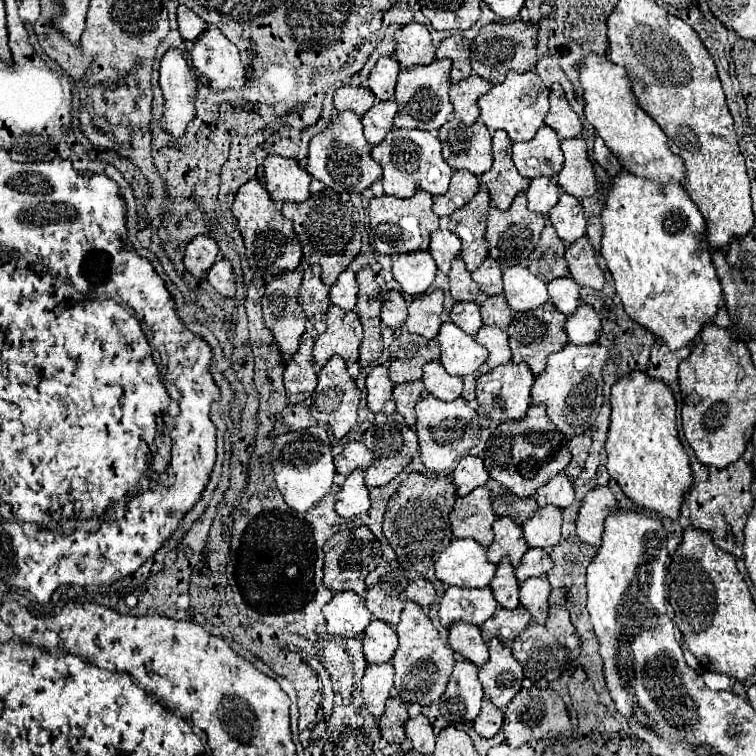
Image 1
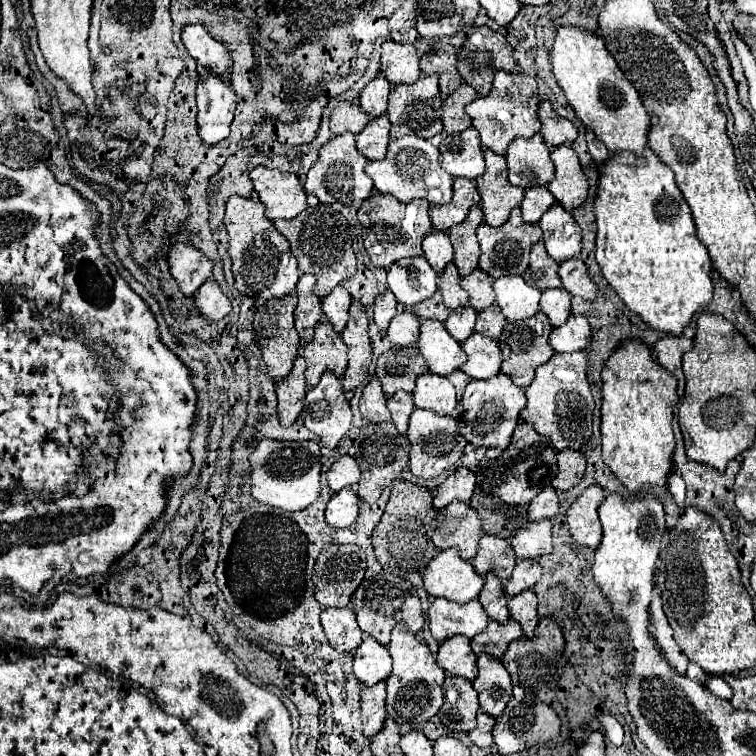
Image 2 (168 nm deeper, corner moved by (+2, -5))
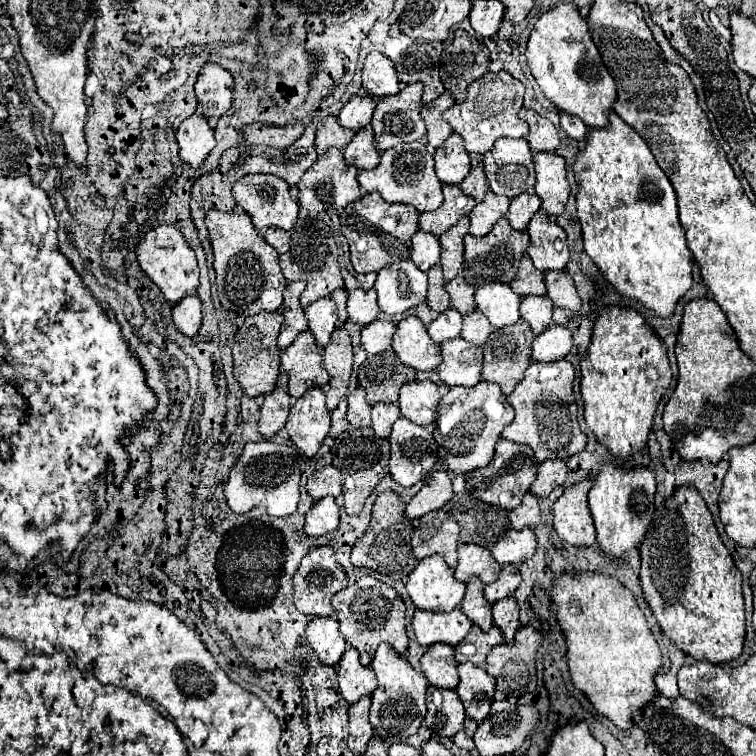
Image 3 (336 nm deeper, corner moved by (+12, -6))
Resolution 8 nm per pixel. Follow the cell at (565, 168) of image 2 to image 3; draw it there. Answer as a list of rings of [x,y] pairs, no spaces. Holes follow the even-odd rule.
[[[556,152],[534,154],[536,194],[542,198],[542,208],[550,216],[564,212],[570,198],[570,184],[566,178],[566,162]]]

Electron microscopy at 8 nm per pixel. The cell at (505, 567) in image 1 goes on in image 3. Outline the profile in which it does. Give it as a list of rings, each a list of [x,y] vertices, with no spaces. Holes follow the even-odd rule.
[[[474,576],[466,582],[466,586],[468,590],[462,600],[462,610],[474,624],[488,632],[492,628],[492,604],[484,596],[484,584]]]

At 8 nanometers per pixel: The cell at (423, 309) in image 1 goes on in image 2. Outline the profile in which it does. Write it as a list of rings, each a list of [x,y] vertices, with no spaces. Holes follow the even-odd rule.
[[[402,311],[390,321],[390,325],[386,329],[386,337],[390,343],[394,343],[398,347],[414,345],[418,339],[418,327],[420,327],[420,323],[418,323],[416,315],[410,311]]]

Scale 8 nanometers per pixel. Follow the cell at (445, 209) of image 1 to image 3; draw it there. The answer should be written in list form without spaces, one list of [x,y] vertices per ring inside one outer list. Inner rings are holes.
[[[446,184],[442,190],[444,190],[442,206],[438,210],[420,214],[420,230],[436,236],[452,228],[462,216],[470,214],[470,210],[474,208],[472,196],[464,196],[464,192],[460,192],[460,186]]]

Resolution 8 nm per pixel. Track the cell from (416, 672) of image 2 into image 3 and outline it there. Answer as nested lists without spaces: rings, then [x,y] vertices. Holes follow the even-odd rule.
[[[388,644],[378,646],[376,656],[372,660],[372,670],[376,672],[378,678],[378,686],[372,694],[372,708],[370,708],[370,720],[374,732],[382,738],[392,736],[408,738],[420,728],[426,716],[426,690],[428,690],[426,676],[414,670],[410,662]]]

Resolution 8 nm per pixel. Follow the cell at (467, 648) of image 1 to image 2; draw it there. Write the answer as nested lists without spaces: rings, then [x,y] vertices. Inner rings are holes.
[[[454,635],[446,641],[442,641],[436,661],[446,673],[450,673],[454,677],[464,677],[464,679],[472,681],[478,673],[476,655],[472,653],[470,641],[464,635]]]

